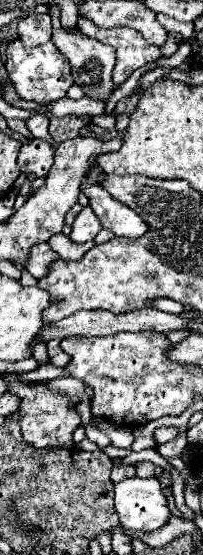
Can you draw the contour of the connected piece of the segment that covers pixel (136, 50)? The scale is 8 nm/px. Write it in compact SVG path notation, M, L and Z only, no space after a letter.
M126 26L94 28L94 38L116 50L116 68L114 68L116 84L122 84L136 68L162 56L158 46L148 44L142 38L142 34L138 34L138 30Z

